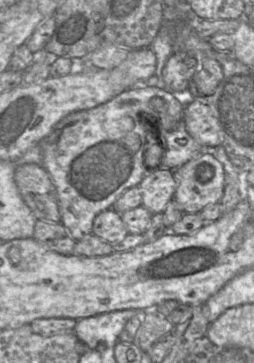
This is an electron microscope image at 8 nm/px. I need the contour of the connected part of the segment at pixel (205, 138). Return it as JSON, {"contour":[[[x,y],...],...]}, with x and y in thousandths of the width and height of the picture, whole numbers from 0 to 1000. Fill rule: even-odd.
{"contour":[[[783,275],[724,292],[720,331],[736,364],[799,408],[874,399],[874,358],[843,306]]]}

